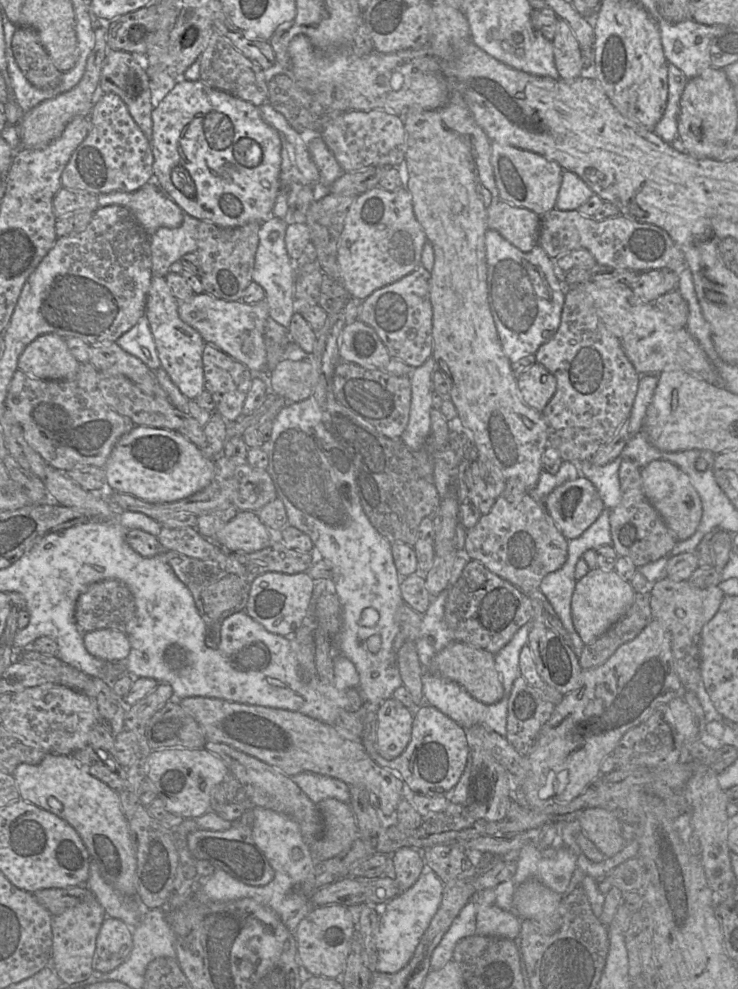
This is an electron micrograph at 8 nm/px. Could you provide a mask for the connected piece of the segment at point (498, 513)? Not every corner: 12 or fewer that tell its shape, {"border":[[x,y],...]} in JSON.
{"border":[[530,492],[499,496],[464,549],[521,591],[568,557]]}

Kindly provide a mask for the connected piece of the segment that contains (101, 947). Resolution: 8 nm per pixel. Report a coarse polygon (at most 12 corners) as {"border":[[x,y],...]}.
{"border":[[106,917],[96,939],[94,970],[108,973],[133,949],[133,929]]}

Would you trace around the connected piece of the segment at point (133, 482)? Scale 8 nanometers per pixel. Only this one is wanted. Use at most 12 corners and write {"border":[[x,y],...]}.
{"border":[[135,426],[104,466],[108,491],[170,503],[215,459],[181,433]]}

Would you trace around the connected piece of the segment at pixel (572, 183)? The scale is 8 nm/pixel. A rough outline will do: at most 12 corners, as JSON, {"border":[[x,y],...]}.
{"border":[[564,170],[555,208],[578,210],[594,192]]}

